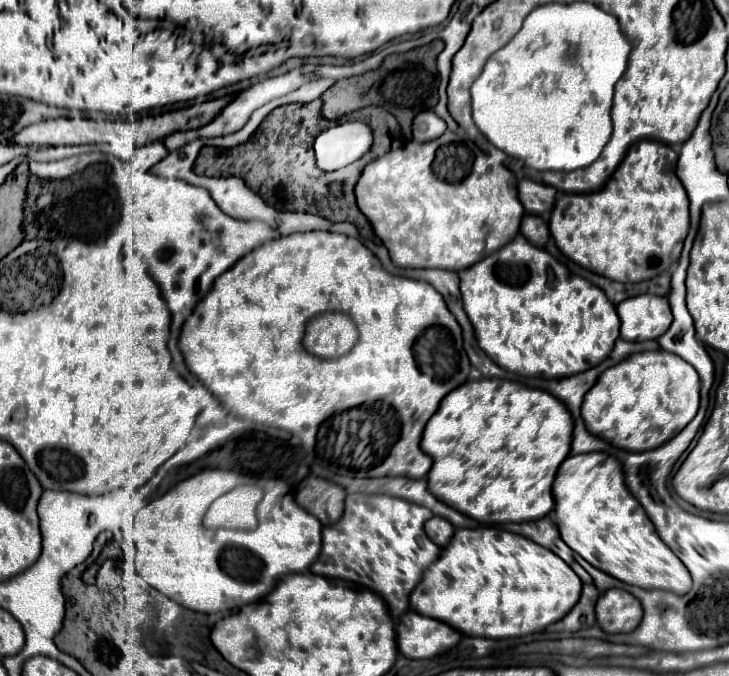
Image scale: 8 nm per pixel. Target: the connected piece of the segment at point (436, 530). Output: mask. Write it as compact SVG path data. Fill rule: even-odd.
M432 516L432 518L424 524L424 528L426 528L428 538L430 538L436 546L440 546L440 548L444 548L444 546L448 544L448 540L452 538L452 534L454 534L454 526L448 524L448 520L444 520L444 518L440 518L440 516Z

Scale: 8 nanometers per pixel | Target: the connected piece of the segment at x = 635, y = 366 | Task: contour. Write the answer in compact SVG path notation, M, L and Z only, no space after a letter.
M664 350L640 352L600 374L584 396L582 416L594 436L622 450L646 452L672 440L696 416L700 406L698 392L698 374L680 356Z

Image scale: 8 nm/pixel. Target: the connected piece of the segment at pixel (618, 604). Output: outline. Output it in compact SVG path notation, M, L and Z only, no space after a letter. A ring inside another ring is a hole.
M612 588L600 596L596 604L596 620L608 634L632 632L642 620L642 604L630 592Z

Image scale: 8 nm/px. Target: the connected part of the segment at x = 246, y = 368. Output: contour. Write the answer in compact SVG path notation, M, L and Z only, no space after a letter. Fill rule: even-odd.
M302 232L302 234L280 236L276 240L270 240L262 246L254 248L246 256L242 256L230 270L226 270L222 276L218 276L214 280L210 292L196 304L194 312L186 318L186 322L182 324L178 348L184 356L190 372L200 378L200 382L224 404L224 408L228 412L234 412L234 416L244 418L244 420L248 418L252 422L274 426L274 428L284 428L284 430L296 434L302 440L306 454L314 454L314 458L320 464L326 464L334 472L344 472L344 474L350 472L352 478L376 478L376 476L422 478L422 476L426 476L430 472L432 458L420 450L420 438L422 438L424 426L430 420L430 416L438 410L440 400L454 388L464 384L470 374L470 362L462 348L460 326L454 320L454 316L450 314L450 310L446 308L442 296L428 282L420 282L420 280L395 276L386 272L382 268L380 260L360 240L344 236L344 234L334 234L334 232ZM331 311L348 312L356 320L356 326L359 324L360 340L358 340L356 348L352 348L352 352L348 352L348 356L344 356L340 360L318 360L302 348L304 326L312 316L316 316L320 312Z

